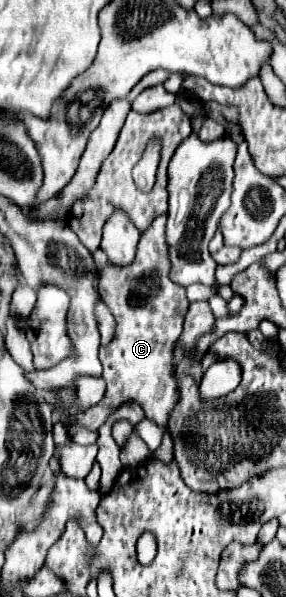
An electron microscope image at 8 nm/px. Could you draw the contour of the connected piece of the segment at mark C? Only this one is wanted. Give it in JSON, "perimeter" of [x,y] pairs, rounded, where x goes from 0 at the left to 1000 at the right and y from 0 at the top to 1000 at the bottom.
{"perimeter":[[[580,360],[545,363],[538,374],[524,374],[524,380],[490,394],[469,441],[448,441],[441,447],[399,447],[399,441],[371,441],[350,461],[343,484],[371,514],[399,524],[413,541],[392,575],[350,581],[371,658],[350,675],[280,688],[266,682],[262,658],[245,648],[189,652],[213,673],[203,685],[210,702],[227,709],[238,698],[252,698],[273,712],[315,722],[343,722],[420,678],[476,672],[503,685],[510,702],[538,705],[559,715],[580,715],[594,692],[629,668],[608,615],[608,581],[636,558],[643,528],[664,511],[650,481],[622,481],[608,471],[594,471]]]}

